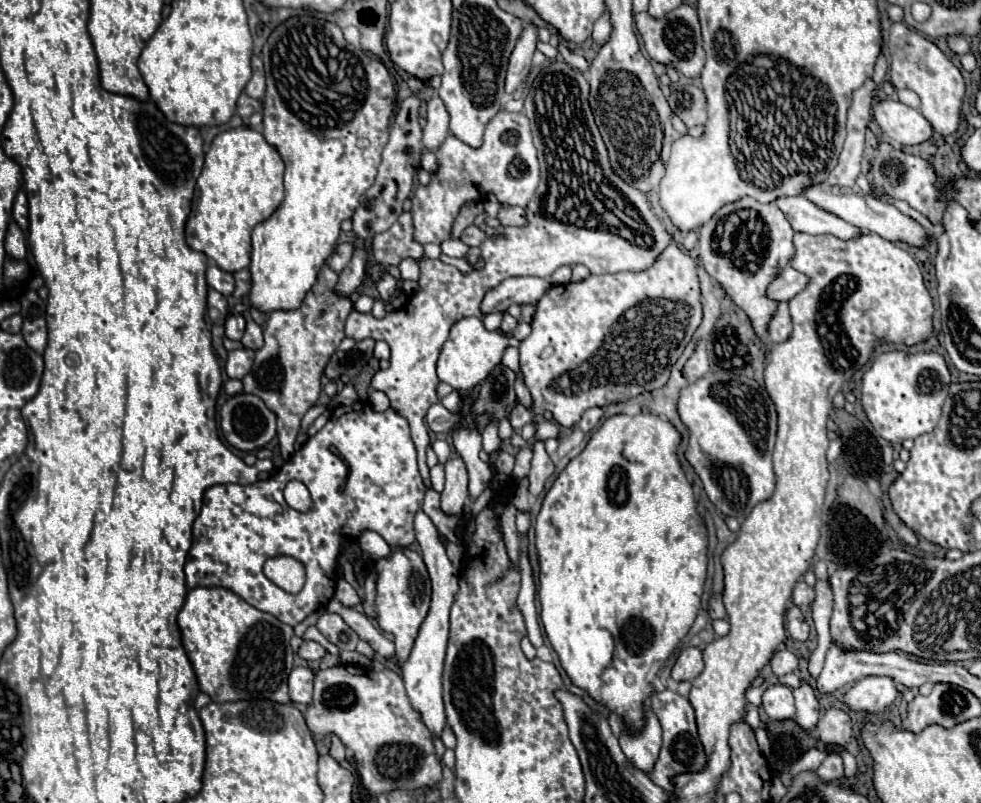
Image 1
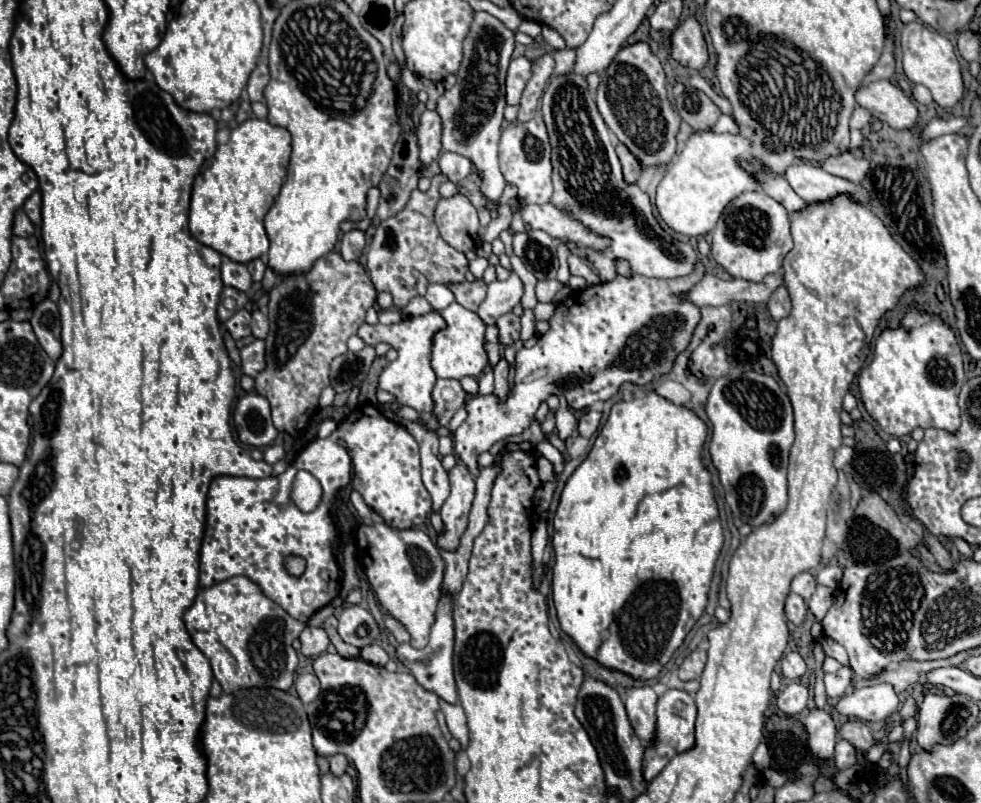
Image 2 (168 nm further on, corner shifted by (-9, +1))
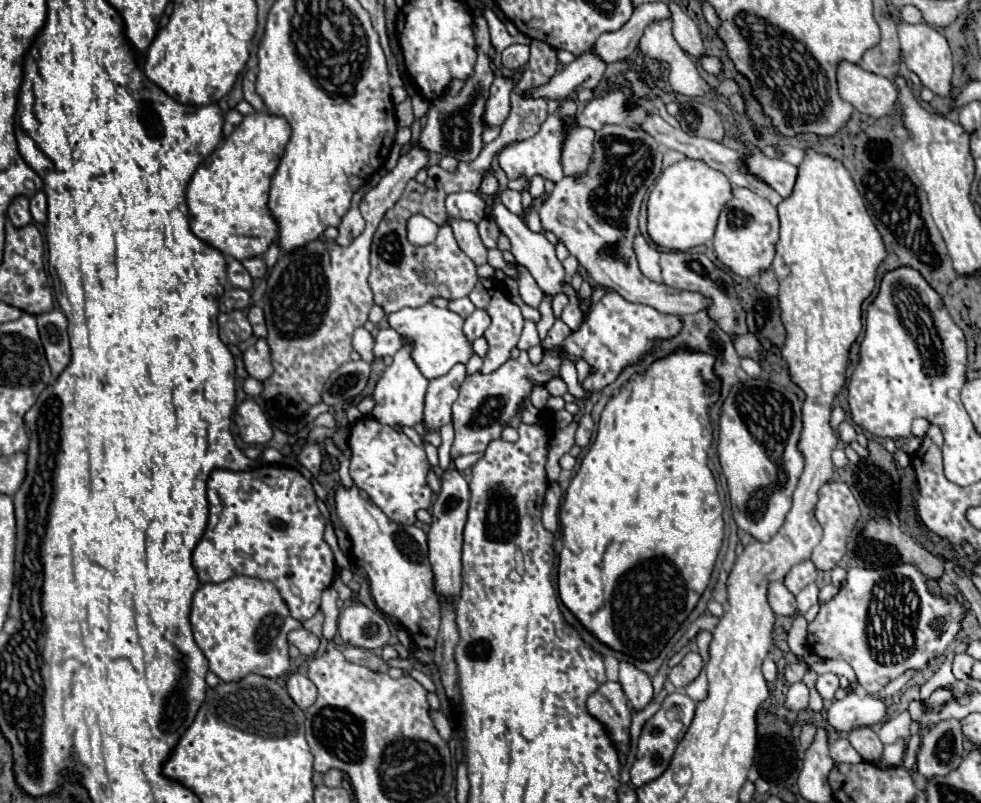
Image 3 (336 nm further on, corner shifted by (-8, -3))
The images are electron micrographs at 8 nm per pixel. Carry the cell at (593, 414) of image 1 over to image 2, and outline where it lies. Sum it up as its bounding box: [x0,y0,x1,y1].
[578,410,602,438]

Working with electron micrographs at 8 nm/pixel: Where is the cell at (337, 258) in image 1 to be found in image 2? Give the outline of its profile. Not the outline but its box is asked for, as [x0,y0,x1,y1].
[340,230,366,262]

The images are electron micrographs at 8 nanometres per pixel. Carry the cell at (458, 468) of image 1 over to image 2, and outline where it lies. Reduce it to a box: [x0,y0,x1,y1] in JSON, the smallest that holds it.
[438,462,474,550]

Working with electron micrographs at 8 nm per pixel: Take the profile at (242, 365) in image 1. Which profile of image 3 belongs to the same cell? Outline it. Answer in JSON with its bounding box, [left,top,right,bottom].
[245,338,273,380]

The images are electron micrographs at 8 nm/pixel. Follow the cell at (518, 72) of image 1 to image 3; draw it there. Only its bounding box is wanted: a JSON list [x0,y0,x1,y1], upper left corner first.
[483,76,513,128]

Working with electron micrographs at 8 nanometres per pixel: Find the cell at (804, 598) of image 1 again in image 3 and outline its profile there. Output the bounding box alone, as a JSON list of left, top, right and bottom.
[783,560,819,594]

